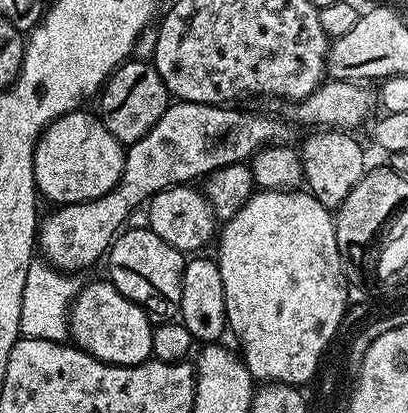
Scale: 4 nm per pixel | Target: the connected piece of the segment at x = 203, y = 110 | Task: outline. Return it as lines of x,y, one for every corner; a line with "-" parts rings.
169,102
162,117
158,117
154,129
150,129
150,133
146,133
146,137
127,144
122,177
118,181
118,185
114,185
114,189
110,189
110,193
85,203
65,203
57,206
45,219
43,216
39,220
39,254
57,271
81,273
80,271
86,270
98,259
103,260
107,256
108,248
127,224
131,212
136,208
143,208
148,200
162,189
188,185
196,181
192,179
198,178
197,180
199,180
201,177
206,177
211,171
217,171
226,165
251,160
253,155
259,153
261,147
286,147
297,142
297,124
290,123
287,119
279,118
272,113
251,115
248,111
235,111
234,108
235,106
232,105
214,103

